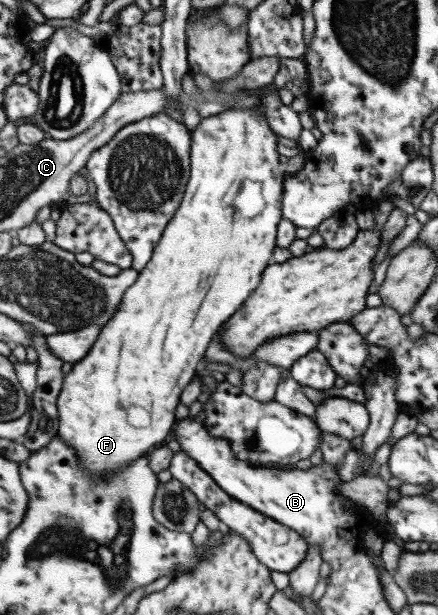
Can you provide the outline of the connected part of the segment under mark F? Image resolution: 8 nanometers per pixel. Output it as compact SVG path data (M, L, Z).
M258 100L257 106L246 105L239 110L229 109L203 118L200 124L191 131L190 178L186 190L184 190L182 202L174 213L174 218L168 222L168 226L164 229L164 233L158 245L155 246L151 259L147 262L144 270L139 272L134 284L124 292L116 314L102 326L100 334L88 354L73 365L70 372L64 377L57 398L57 411L59 412L57 438L65 446L75 451L75 456L79 461L77 464L83 467L88 477L95 477L104 483L105 479L108 479L115 471L128 467L133 461L144 457L148 452L152 452L164 444L166 436L173 432L177 420L175 412L180 403L182 391L194 378L198 362L201 362L206 349L212 342L212 336L217 333L218 328L221 328L222 322L226 322L237 309L243 306L244 301L253 293L252 290L260 283L266 266L272 263L272 252L276 248L277 226L283 219L281 208L285 172L280 170L277 134L270 129L270 123L266 121L264 110L261 100Z

